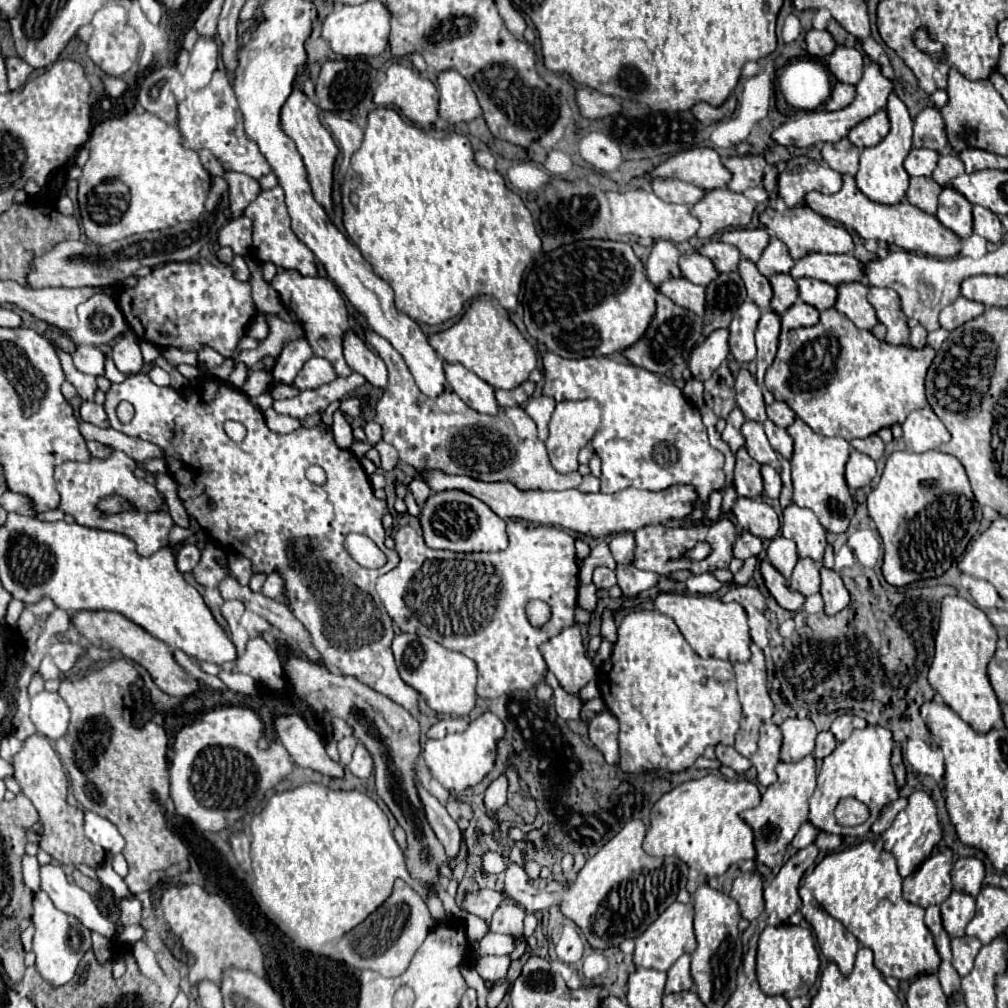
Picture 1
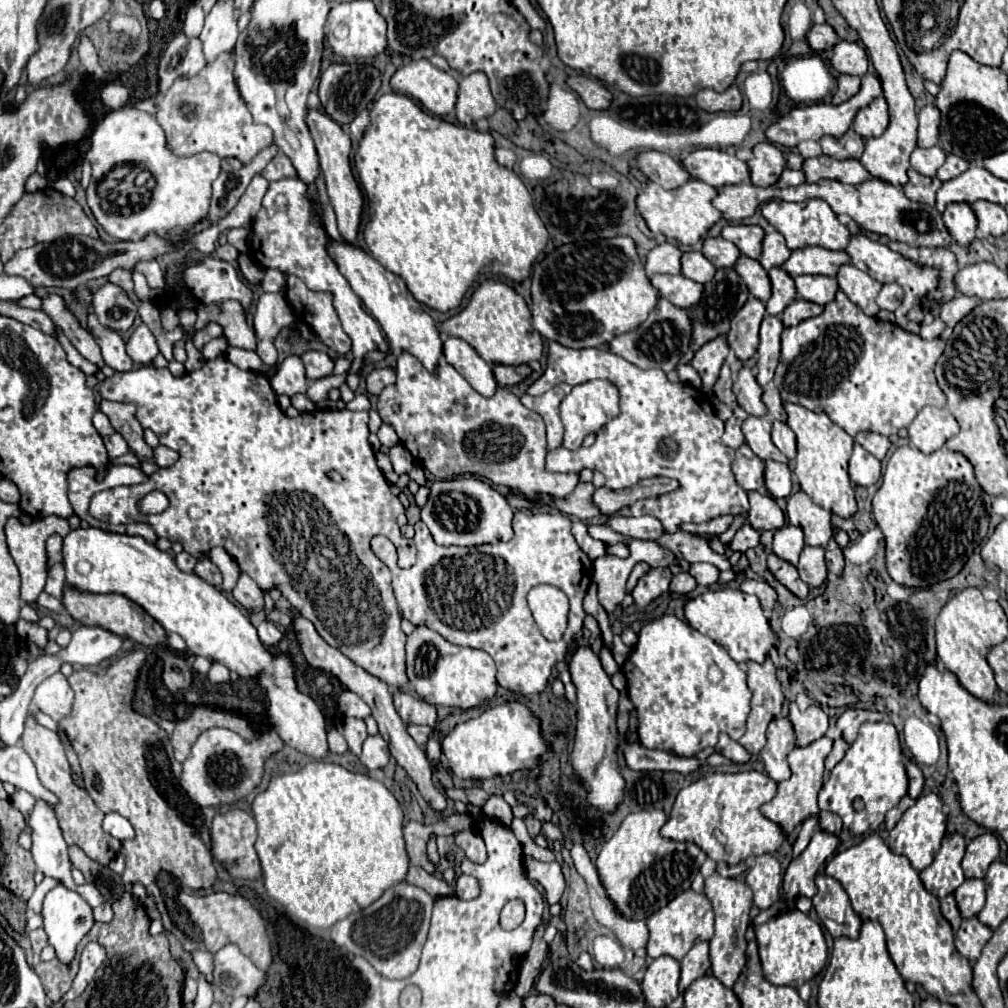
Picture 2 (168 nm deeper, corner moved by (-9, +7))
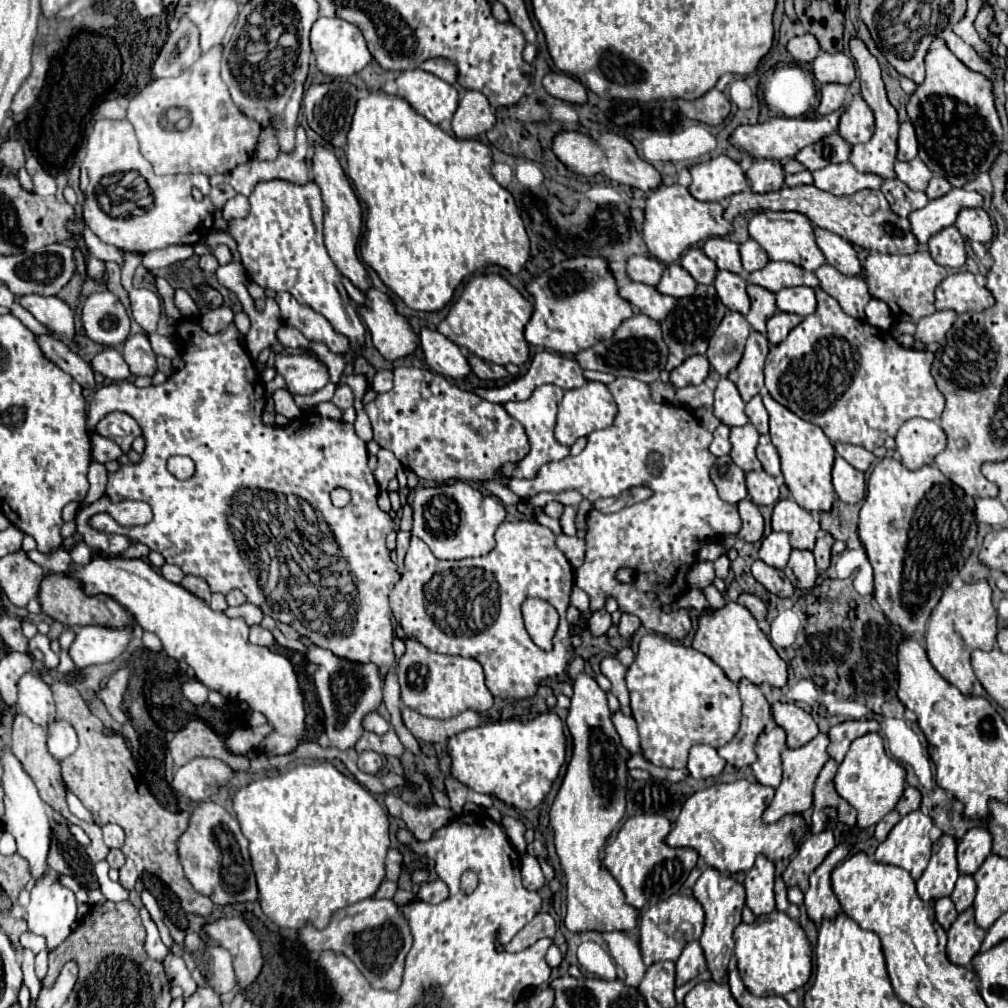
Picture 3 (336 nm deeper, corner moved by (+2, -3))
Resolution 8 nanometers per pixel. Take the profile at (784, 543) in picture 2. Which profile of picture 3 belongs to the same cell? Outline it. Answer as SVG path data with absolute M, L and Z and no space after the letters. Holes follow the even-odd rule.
M771 532L763 544L761 544L761 550L759 550L759 558L773 566L773 568L779 568L783 570L787 566L787 560L789 560L789 554L791 554L791 544L789 544L789 536L787 534L781 534L781 532Z

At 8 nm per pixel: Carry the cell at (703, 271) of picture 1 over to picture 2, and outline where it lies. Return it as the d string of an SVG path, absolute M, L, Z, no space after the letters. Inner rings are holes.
M684 252L682 254L682 276L694 280L694 282L700 282L700 284L706 284L708 280L712 280L716 268L704 258L702 252Z

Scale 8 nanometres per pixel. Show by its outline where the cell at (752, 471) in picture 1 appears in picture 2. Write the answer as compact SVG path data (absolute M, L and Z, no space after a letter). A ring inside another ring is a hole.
M742 444L736 450L732 460L732 474L746 492L760 490L764 486L764 462L748 448L748 444Z

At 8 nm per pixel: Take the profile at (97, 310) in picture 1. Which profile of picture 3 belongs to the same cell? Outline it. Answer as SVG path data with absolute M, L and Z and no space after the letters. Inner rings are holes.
M109 290L91 294L83 304L83 328L87 336L103 346L123 344L129 336L129 316Z

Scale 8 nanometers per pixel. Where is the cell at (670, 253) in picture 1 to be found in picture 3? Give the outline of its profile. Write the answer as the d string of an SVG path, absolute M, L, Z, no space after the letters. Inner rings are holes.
M633 256L627 262L629 278L633 282L641 282L641 284L649 284L649 286L659 284L663 270L665 270L665 266L653 256Z

